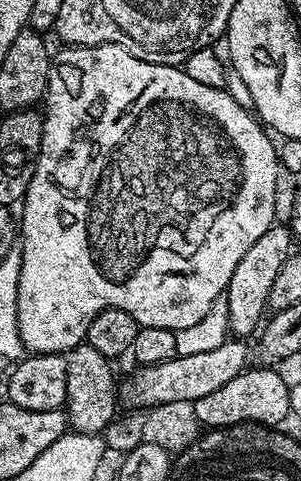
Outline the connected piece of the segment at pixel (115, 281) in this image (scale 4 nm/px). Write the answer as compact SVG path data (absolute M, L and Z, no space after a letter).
M73 46L63 48L63 51L59 55L56 53L51 64L51 71L47 74L46 102L47 110L45 109L45 113L43 114L41 152L35 165L33 180L29 180L27 195L23 197L21 203L21 209L23 209L23 222L21 218L21 242L23 238L21 253L23 259L21 260L19 291L17 292L17 320L19 321L19 335L24 347L31 354L66 355L67 351L73 349L75 346L84 345L87 333L89 332L89 324L102 310L108 310L110 306L129 312L129 316L133 316L133 320L139 323L140 327L148 326L149 328L165 328L176 331L181 328L189 328L193 324L200 322L205 316L205 312L209 312L209 308L213 308L224 297L227 285L233 277L234 269L237 268L237 264L240 263L245 252L265 234L267 229L276 225L275 197L279 194L279 174L281 175L281 167L279 165L276 143L274 141L271 143L272 135L268 133L263 123L259 121L258 117L252 111L241 108L241 104L237 104L237 100L233 100L233 96L226 88L219 89L217 87L210 87L209 84L197 84L197 80L193 80L193 76L189 76L183 69L177 66L158 66L152 62L137 60L137 56L133 56L130 50L126 50L124 46Z

